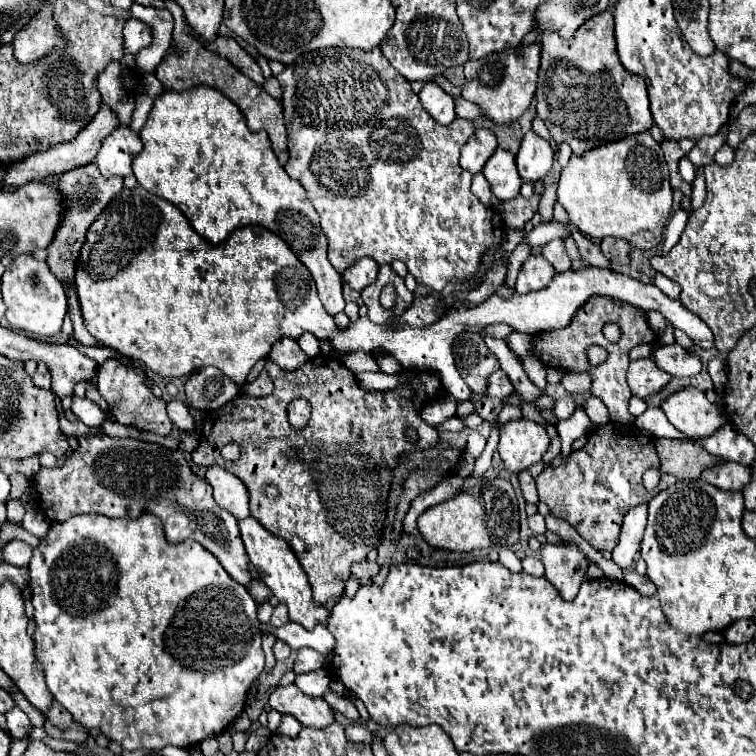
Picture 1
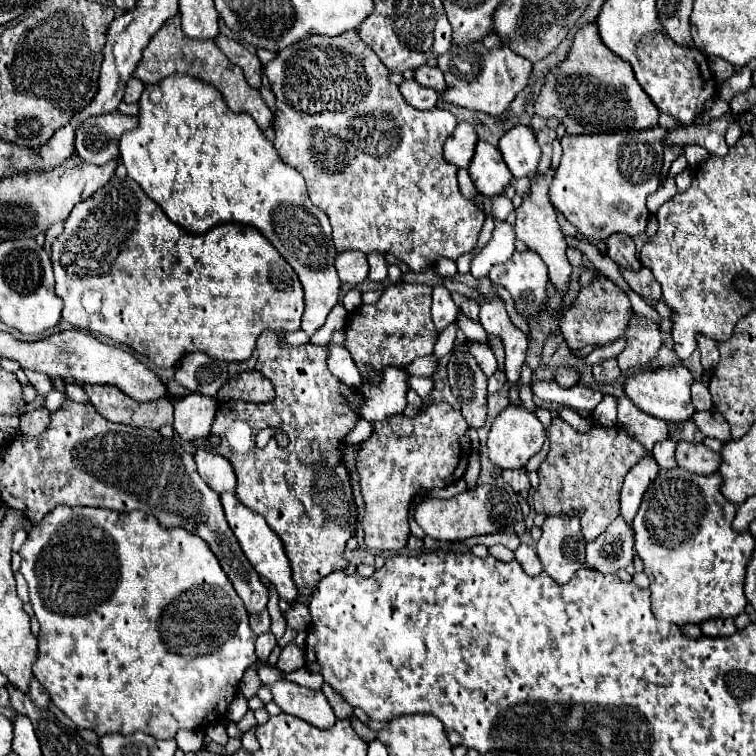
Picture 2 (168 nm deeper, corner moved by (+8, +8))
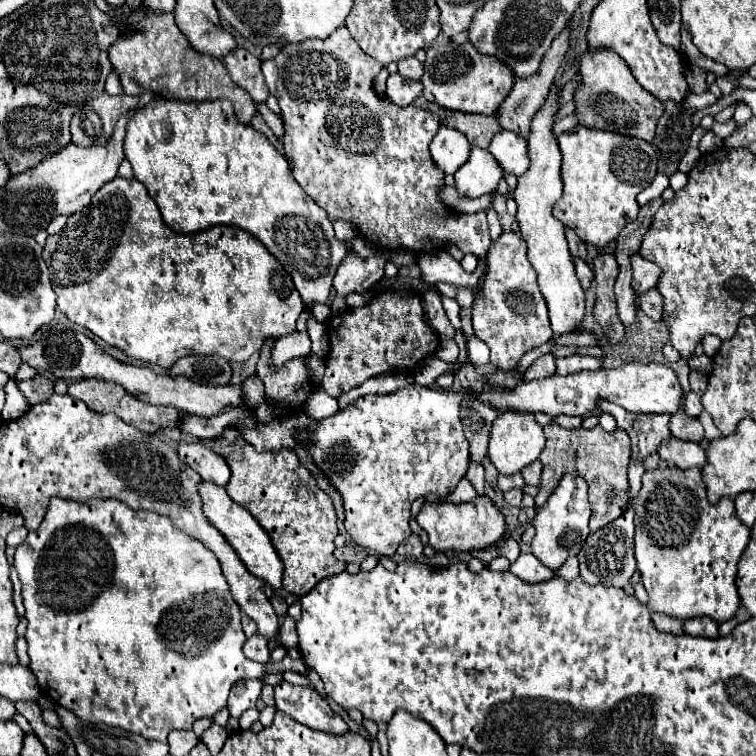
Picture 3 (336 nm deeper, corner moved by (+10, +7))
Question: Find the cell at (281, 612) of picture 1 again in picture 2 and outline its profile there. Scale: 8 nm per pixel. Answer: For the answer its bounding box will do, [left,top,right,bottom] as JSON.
[249,614,271,636]

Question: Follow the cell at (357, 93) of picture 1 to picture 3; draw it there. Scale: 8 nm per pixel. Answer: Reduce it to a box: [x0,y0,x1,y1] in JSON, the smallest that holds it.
[275,27,491,257]

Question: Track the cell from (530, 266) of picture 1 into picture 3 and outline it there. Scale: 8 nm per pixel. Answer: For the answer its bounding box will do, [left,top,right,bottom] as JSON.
[471,231,553,371]

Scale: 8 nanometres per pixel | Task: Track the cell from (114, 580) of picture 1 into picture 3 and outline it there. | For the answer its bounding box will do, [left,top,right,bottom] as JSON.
[15,497,265,741]

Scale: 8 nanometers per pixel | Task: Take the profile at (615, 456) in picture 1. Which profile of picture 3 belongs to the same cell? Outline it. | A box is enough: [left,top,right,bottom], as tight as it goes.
[535,423,631,531]

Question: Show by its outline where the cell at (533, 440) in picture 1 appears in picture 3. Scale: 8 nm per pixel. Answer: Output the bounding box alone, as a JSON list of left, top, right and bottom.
[489,411,545,475]

